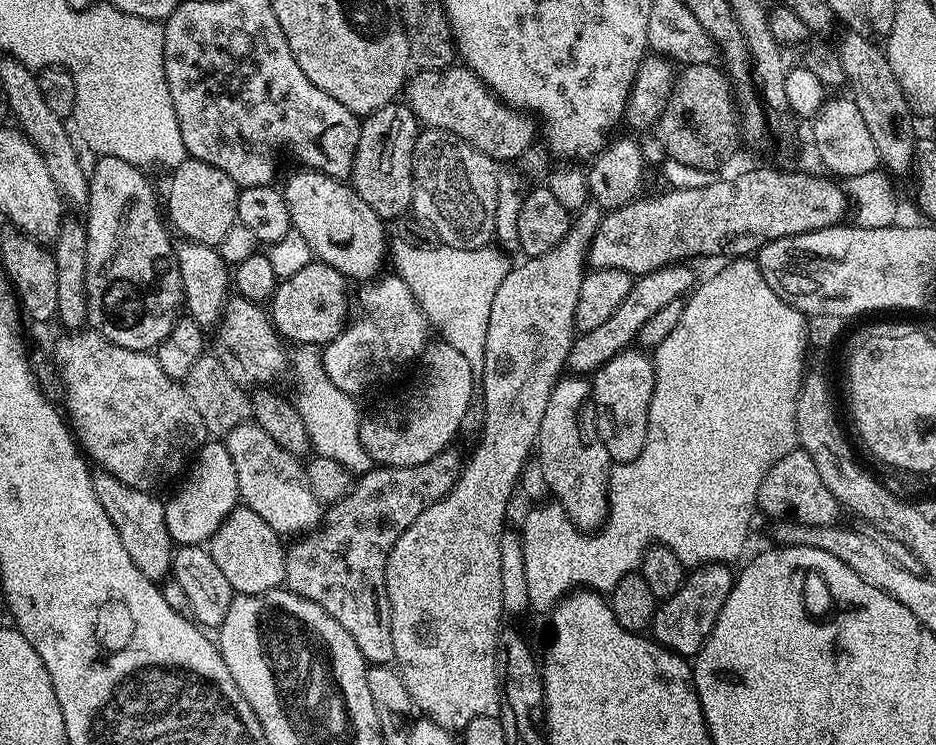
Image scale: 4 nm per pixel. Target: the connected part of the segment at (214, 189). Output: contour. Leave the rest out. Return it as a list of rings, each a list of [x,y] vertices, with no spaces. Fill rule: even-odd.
[[[186,158],[179,164],[171,176],[168,204],[166,200],[167,223],[173,229],[176,227],[181,232],[179,235],[185,240],[219,246],[222,238],[226,238],[226,230],[238,223],[236,207],[241,189],[232,181],[230,174],[222,174],[218,166],[210,166],[206,162],[191,158]]]

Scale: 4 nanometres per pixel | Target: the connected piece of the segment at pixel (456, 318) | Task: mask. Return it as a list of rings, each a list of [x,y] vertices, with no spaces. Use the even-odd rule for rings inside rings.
[[[393,239],[390,244],[390,264],[393,264],[395,275],[410,286],[410,294],[424,311],[429,325],[440,331],[439,339],[443,343],[454,346],[470,362],[472,372],[478,377],[483,377],[484,363],[486,362],[486,332],[490,326],[491,307],[494,306],[494,296],[506,278],[510,261],[496,249],[496,246],[486,248],[455,248],[449,244],[437,243],[436,248],[419,248],[408,240]]]

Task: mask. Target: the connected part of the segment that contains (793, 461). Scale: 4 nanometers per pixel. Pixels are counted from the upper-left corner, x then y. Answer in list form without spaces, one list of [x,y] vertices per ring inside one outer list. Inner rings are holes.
[[[797,446],[793,452],[786,454],[762,478],[762,486],[756,495],[756,502],[761,513],[773,516],[773,521],[796,520],[806,526],[826,526],[840,520],[842,509],[834,494],[822,482],[822,474],[818,474],[818,466],[814,466],[814,458]]]

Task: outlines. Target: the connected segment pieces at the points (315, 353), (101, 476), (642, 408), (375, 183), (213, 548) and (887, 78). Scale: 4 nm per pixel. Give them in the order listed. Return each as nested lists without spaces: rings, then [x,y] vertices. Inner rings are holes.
[[[301,344],[290,352],[290,376],[296,379],[294,403],[302,422],[306,422],[306,432],[310,434],[312,452],[322,458],[334,458],[345,470],[353,474],[371,472],[374,462],[362,446],[360,426],[362,415],[357,401],[350,394],[338,390],[324,369],[324,357],[319,347]]]
[[[103,470],[93,471],[92,481],[94,482],[94,494],[98,494],[98,502],[102,502],[102,510],[106,510],[106,518],[114,522],[114,530],[118,530],[118,538],[122,538],[122,547],[125,548],[126,554],[130,554],[134,566],[138,566],[138,570],[142,570],[146,578],[157,582],[167,581],[172,571],[174,545],[170,538],[170,530],[166,530],[165,501],[159,500],[159,495],[151,492],[134,490],[134,486],[126,486],[126,482],[114,478],[114,474]]]
[[[638,348],[624,349],[596,370],[592,385],[597,428],[613,463],[632,464],[645,449],[655,381],[653,359]]]
[[[393,102],[374,110],[360,121],[358,150],[354,154],[350,183],[358,198],[385,222],[412,207],[412,159],[418,135],[416,115],[407,103]]]
[[[237,506],[212,539],[206,544],[208,553],[214,558],[218,570],[226,574],[233,593],[241,596],[257,596],[273,592],[275,588],[284,584],[286,574],[285,541],[280,533],[270,530],[270,525],[254,514],[254,510]]]
[[[847,30],[841,33],[840,44],[835,45],[835,50],[845,70],[847,87],[852,88],[850,99],[856,103],[858,110],[862,110],[862,118],[880,155],[880,164],[888,170],[904,168],[907,164],[909,167],[916,159],[917,137],[912,136],[912,124],[908,121],[908,96],[902,90],[888,56],[875,39]]]

